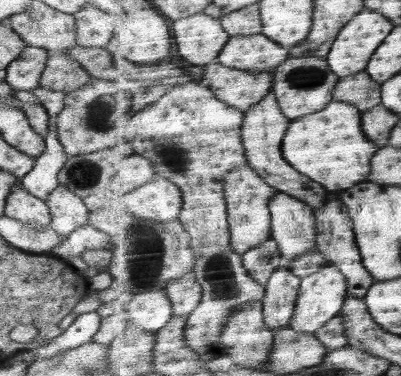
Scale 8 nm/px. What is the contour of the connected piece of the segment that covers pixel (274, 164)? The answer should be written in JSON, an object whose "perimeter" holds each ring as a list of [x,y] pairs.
{"perimeter":[[[273,89],[271,94],[263,102],[257,104],[257,106],[254,106],[246,113],[243,131],[248,161],[260,172],[263,179],[266,179],[269,184],[273,184],[273,187],[280,188],[281,192],[297,196],[297,199],[304,200],[305,203],[308,203],[317,211],[319,208],[326,206],[326,203],[332,198],[329,195],[333,195],[333,193],[330,193],[329,189],[322,183],[313,181],[311,177],[307,177],[301,171],[297,171],[287,161],[283,145],[285,137],[288,135],[287,131],[289,131],[289,127],[291,127],[291,118],[285,115],[281,108],[281,103],[277,98],[277,93]]]}

